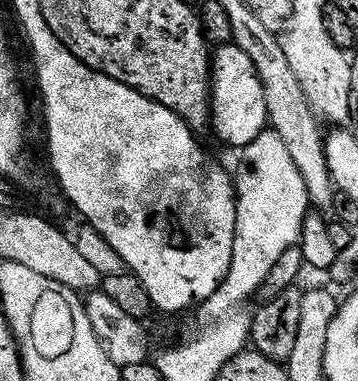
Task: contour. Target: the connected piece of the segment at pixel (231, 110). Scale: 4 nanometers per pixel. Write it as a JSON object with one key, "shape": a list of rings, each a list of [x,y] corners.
{"shape":[[[233,43],[216,45],[211,58],[211,120],[215,133],[223,141],[242,147],[248,145],[268,124],[267,104],[263,98],[263,84],[249,61],[249,55]]]}

